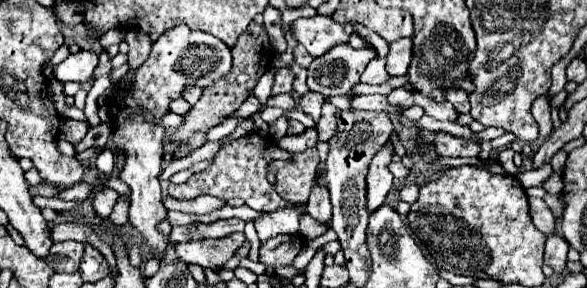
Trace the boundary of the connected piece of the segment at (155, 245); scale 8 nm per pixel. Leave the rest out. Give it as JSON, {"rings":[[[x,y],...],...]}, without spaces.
{"rings":[[[179,25],[171,31],[165,31],[157,43],[149,59],[135,71],[135,79],[127,89],[119,89],[117,97],[111,101],[111,115],[113,115],[113,141],[117,147],[127,151],[125,169],[121,171],[121,179],[131,189],[131,205],[129,205],[129,223],[141,233],[145,253],[151,257],[159,257],[165,247],[167,239],[161,235],[157,225],[167,219],[167,209],[161,203],[161,189],[159,189],[159,173],[163,163],[163,133],[165,129],[159,127],[159,121],[169,107],[171,99],[181,97],[181,91],[187,85],[207,87],[221,75],[227,75],[231,69],[231,51],[229,47],[201,31],[193,31],[187,25]]]}

